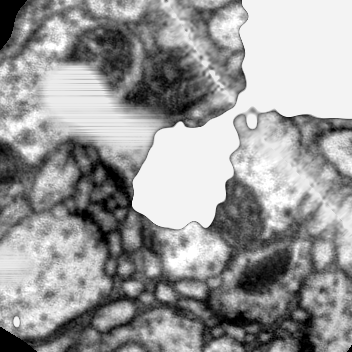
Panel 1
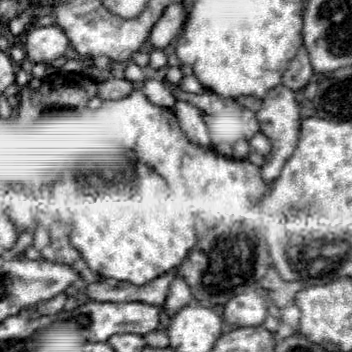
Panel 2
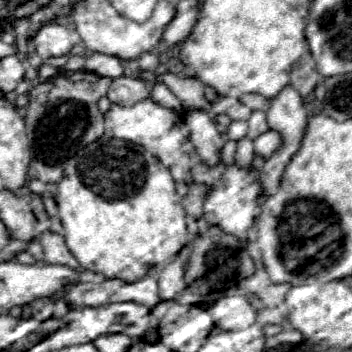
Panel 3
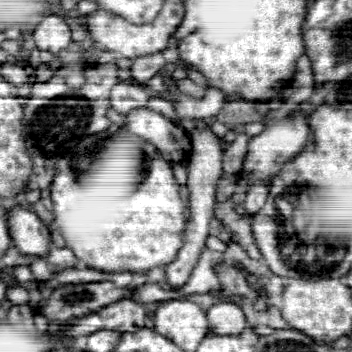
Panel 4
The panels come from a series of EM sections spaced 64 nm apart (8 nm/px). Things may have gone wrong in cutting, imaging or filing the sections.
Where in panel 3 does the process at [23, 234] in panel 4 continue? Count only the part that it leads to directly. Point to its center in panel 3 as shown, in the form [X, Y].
[16, 212]

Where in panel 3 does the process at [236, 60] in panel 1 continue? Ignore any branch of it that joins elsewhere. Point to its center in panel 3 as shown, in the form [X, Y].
[172, 286]

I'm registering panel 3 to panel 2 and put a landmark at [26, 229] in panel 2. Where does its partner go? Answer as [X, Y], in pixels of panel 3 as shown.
[18, 231]

